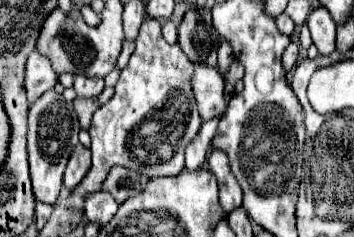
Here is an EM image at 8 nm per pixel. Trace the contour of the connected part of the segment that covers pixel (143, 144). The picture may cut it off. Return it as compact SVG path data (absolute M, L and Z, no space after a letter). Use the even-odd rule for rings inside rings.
M145 19L141 25L135 53L115 85L109 103L101 105L89 127L93 165L87 177L79 183L71 207L81 213L83 197L89 191L99 191L107 169L113 165L127 167L149 179L161 175L179 175L183 171L183 151L197 137L203 119L197 111L191 91L193 63L179 45L169 45L161 35L161 23Z

